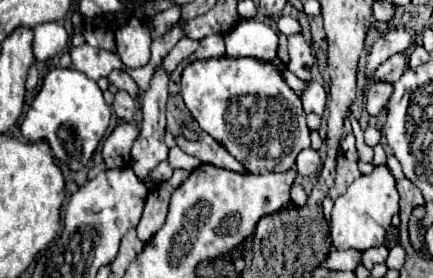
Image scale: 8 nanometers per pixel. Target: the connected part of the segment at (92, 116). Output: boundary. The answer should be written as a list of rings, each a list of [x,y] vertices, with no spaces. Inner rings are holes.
[[[54,68],[46,74],[42,90],[34,98],[22,120],[22,136],[30,142],[46,138],[54,150],[54,156],[72,170],[84,168],[84,164],[94,154],[100,144],[108,124],[112,110],[104,102],[102,90],[94,80],[74,68]]]

